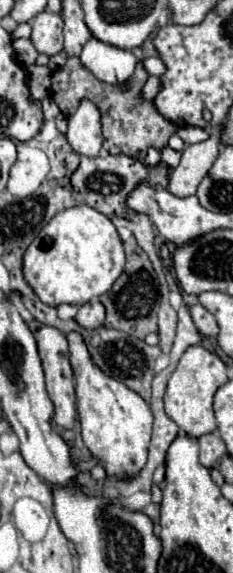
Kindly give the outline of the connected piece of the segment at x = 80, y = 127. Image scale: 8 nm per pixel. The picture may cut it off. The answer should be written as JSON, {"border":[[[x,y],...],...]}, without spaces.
{"border":[[[82,100],[78,110],[68,116],[66,138],[74,152],[82,156],[98,156],[102,150],[102,116],[100,110],[90,102]]]}

